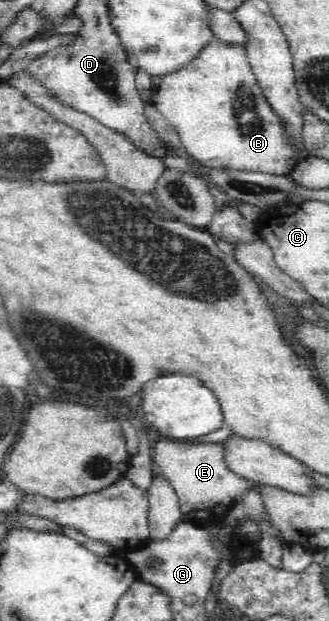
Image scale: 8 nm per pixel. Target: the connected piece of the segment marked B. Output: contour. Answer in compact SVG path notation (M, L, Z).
M220 39L211 40L196 60L192 60L178 72L152 76L152 103L178 131L181 146L199 166L221 171L252 171L271 175L290 175L293 168L309 156L304 142L295 146L287 132L285 120L274 112L267 101L253 68L248 61L246 49L240 45L229 45Z

